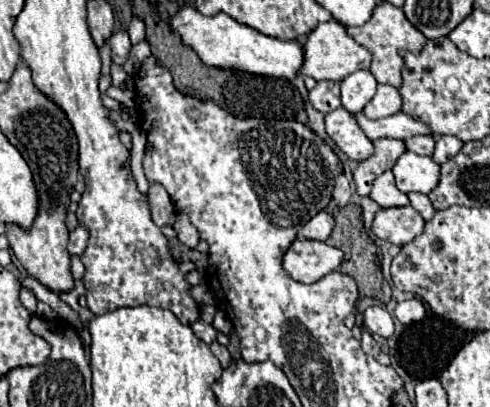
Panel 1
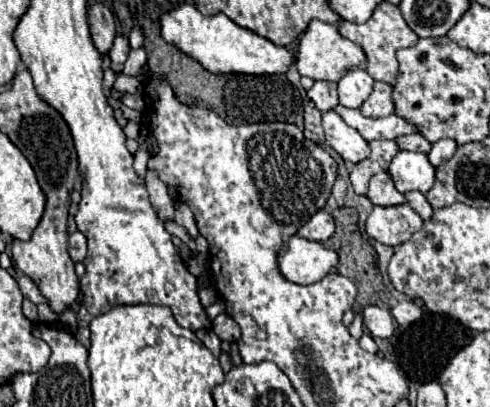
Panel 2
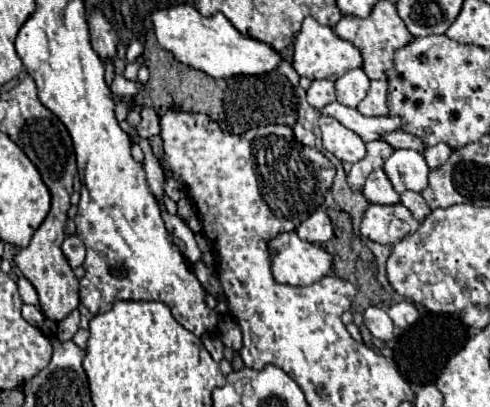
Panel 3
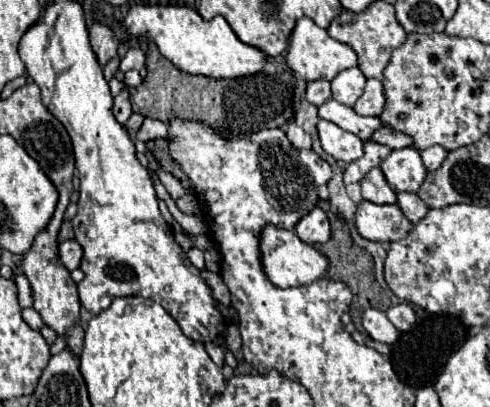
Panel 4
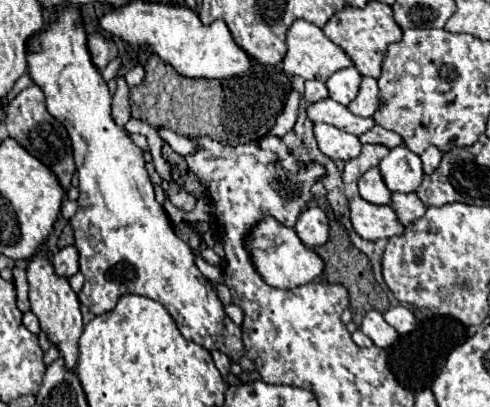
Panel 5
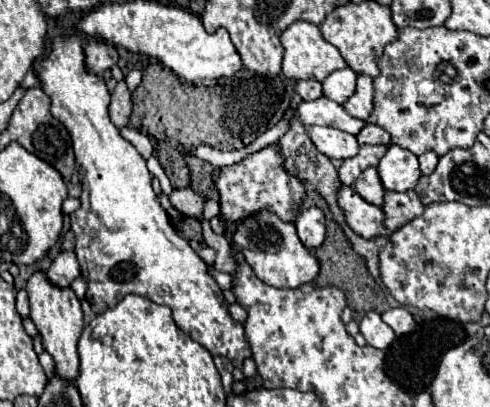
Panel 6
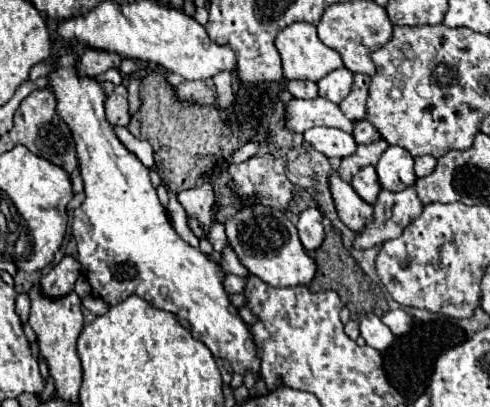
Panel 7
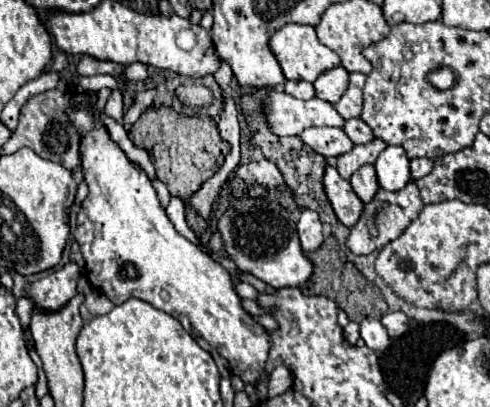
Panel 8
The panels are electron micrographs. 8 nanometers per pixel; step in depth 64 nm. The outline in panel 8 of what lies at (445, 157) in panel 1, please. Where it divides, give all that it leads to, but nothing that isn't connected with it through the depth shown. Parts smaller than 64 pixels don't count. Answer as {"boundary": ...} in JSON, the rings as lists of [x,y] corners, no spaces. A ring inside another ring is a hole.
{"boundary":[[[416,158],[416,160],[410,162],[412,180],[420,180],[420,178],[424,178],[430,170],[432,170],[432,160],[430,160],[430,158]]]}

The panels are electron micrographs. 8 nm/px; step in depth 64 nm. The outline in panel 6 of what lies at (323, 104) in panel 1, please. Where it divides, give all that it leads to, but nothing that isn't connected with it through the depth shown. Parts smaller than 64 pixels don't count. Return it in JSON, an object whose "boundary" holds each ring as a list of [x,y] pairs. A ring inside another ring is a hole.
{"boundary":[[[298,80],[294,88],[302,96],[302,100],[316,100],[322,96],[322,86],[318,80]]]}

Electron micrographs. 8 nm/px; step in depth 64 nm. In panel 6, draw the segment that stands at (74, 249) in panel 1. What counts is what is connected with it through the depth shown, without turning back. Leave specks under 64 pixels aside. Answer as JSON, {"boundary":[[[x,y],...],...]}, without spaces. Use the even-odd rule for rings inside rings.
{"boundary":[[[62,252],[46,272],[46,278],[50,280],[50,284],[58,288],[70,288],[72,280],[76,280],[78,276],[80,276],[80,266],[74,252]]]}

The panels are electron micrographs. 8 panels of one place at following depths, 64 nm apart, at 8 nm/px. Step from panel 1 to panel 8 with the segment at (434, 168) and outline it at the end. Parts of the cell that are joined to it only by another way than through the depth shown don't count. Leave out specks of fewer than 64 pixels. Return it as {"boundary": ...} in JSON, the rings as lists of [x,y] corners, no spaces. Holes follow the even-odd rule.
{"boundary":[[[388,146],[380,152],[374,168],[378,174],[378,184],[384,190],[402,190],[410,182],[410,160],[406,158],[404,148]]]}

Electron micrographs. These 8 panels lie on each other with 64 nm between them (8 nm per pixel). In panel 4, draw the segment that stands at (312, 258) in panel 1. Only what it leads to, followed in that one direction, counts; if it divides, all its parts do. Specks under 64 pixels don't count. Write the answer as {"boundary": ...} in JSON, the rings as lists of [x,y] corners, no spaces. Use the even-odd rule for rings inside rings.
{"boundary":[[[272,224],[264,226],[260,232],[260,254],[262,254],[262,268],[268,280],[278,288],[312,284],[314,280],[322,278],[328,268],[328,260],[314,246],[302,242],[292,230],[276,228]]]}

